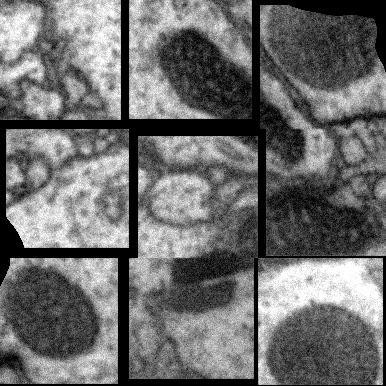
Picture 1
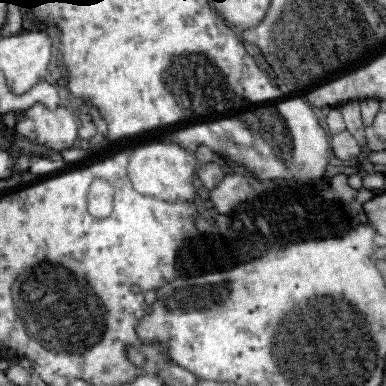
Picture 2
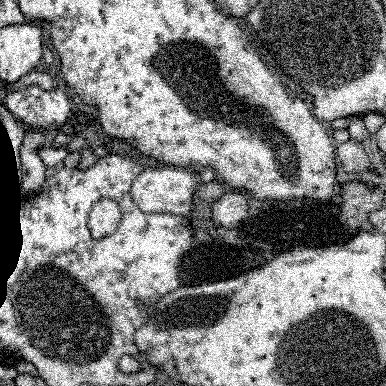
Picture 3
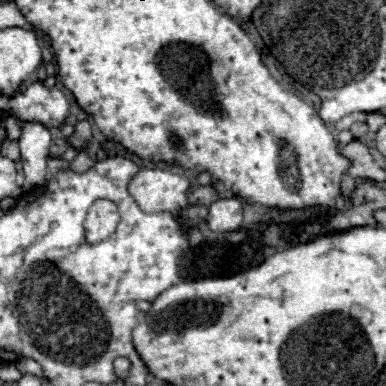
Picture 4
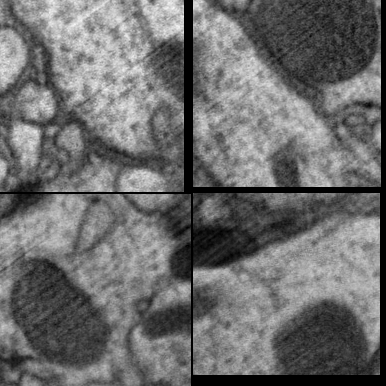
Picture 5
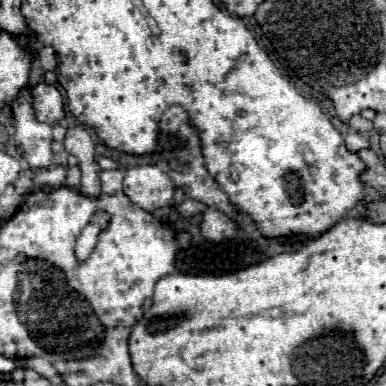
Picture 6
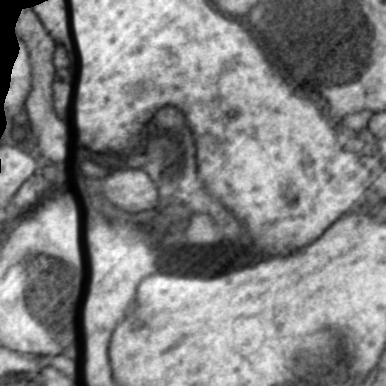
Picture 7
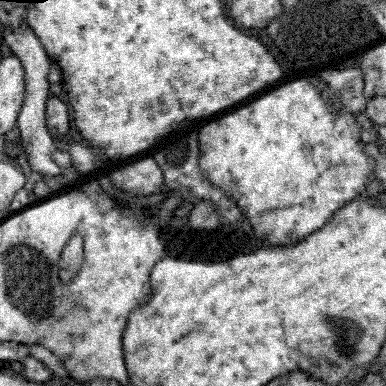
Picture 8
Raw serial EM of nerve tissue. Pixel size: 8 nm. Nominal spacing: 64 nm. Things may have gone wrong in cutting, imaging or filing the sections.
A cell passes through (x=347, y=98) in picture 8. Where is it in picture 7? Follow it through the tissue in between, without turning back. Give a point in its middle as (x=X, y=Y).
(x=354, y=122)

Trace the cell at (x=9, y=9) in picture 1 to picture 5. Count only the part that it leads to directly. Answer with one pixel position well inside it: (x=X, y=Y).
(x=6, y=56)

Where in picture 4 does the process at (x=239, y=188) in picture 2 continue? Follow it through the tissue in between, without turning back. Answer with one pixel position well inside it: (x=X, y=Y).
(x=226, y=215)

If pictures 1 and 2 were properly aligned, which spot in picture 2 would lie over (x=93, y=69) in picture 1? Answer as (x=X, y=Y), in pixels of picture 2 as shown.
(x=106, y=95)

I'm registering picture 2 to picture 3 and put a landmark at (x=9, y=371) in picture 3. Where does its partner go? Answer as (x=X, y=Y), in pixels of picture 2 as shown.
(x=7, y=365)

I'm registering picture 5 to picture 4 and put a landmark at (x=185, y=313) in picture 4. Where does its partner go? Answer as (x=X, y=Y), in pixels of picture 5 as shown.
(x=183, y=314)

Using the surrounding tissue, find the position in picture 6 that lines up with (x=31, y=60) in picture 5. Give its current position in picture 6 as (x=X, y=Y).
(x=40, y=61)

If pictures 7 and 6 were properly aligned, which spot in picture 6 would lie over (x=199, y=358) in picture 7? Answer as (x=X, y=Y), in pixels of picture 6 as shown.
(x=213, y=356)

